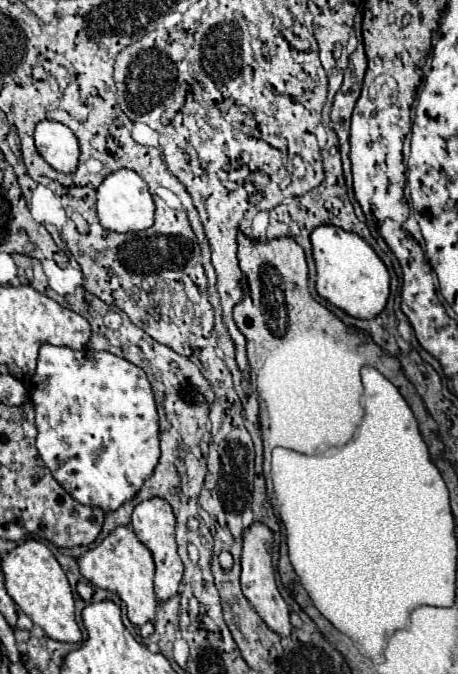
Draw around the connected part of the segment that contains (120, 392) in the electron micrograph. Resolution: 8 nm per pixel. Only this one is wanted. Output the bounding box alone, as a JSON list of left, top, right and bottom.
[30,345,160,511]

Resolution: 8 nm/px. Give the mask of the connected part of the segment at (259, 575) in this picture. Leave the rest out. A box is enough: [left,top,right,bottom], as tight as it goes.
[240,521,292,635]

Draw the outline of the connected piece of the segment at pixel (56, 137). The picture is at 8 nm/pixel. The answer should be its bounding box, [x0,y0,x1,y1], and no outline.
[34,121,78,173]

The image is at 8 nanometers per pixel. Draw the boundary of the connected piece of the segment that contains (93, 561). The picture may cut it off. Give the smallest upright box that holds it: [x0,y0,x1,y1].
[80,525,156,627]

